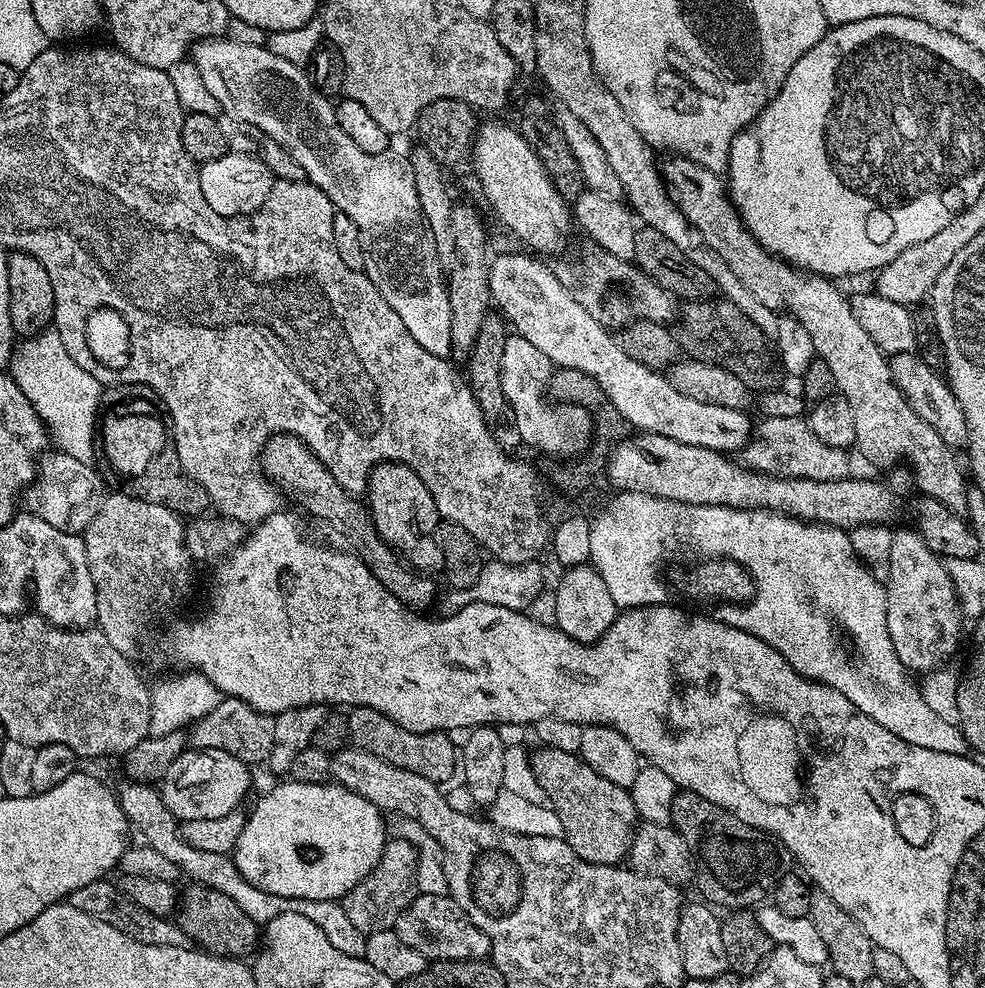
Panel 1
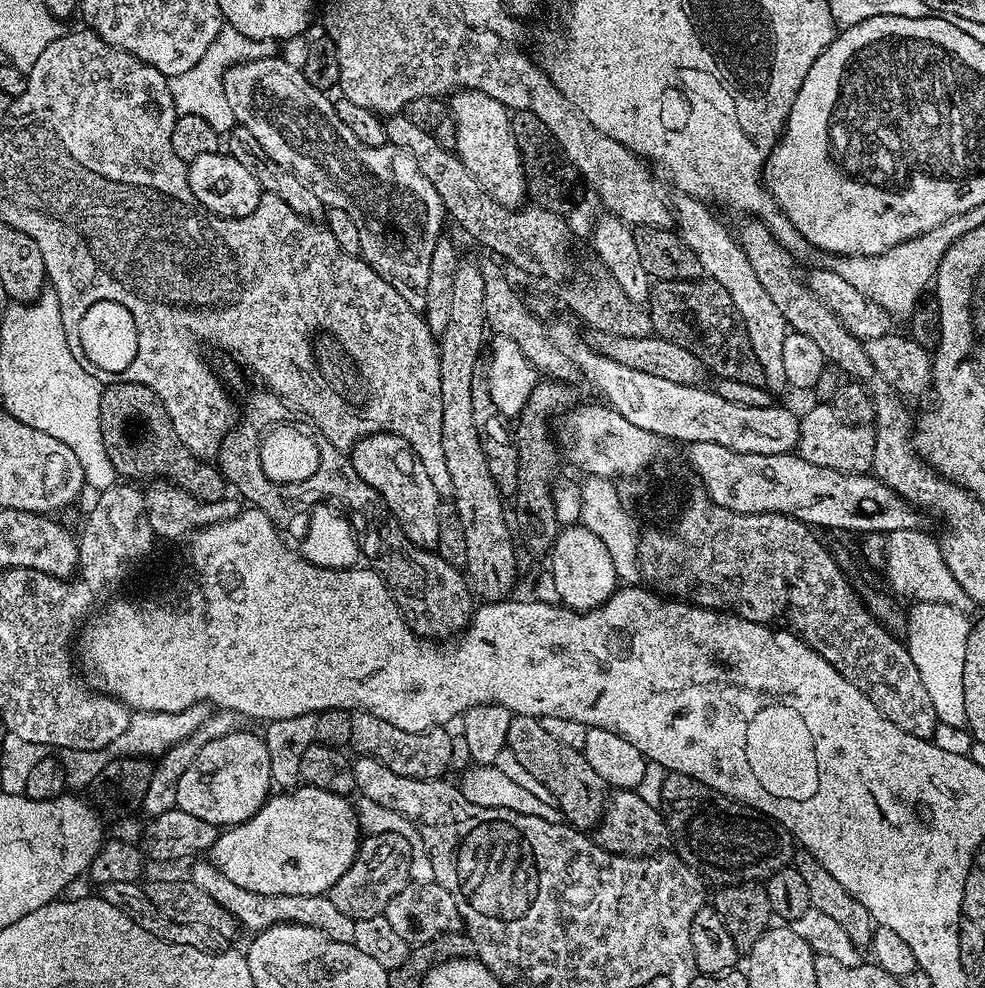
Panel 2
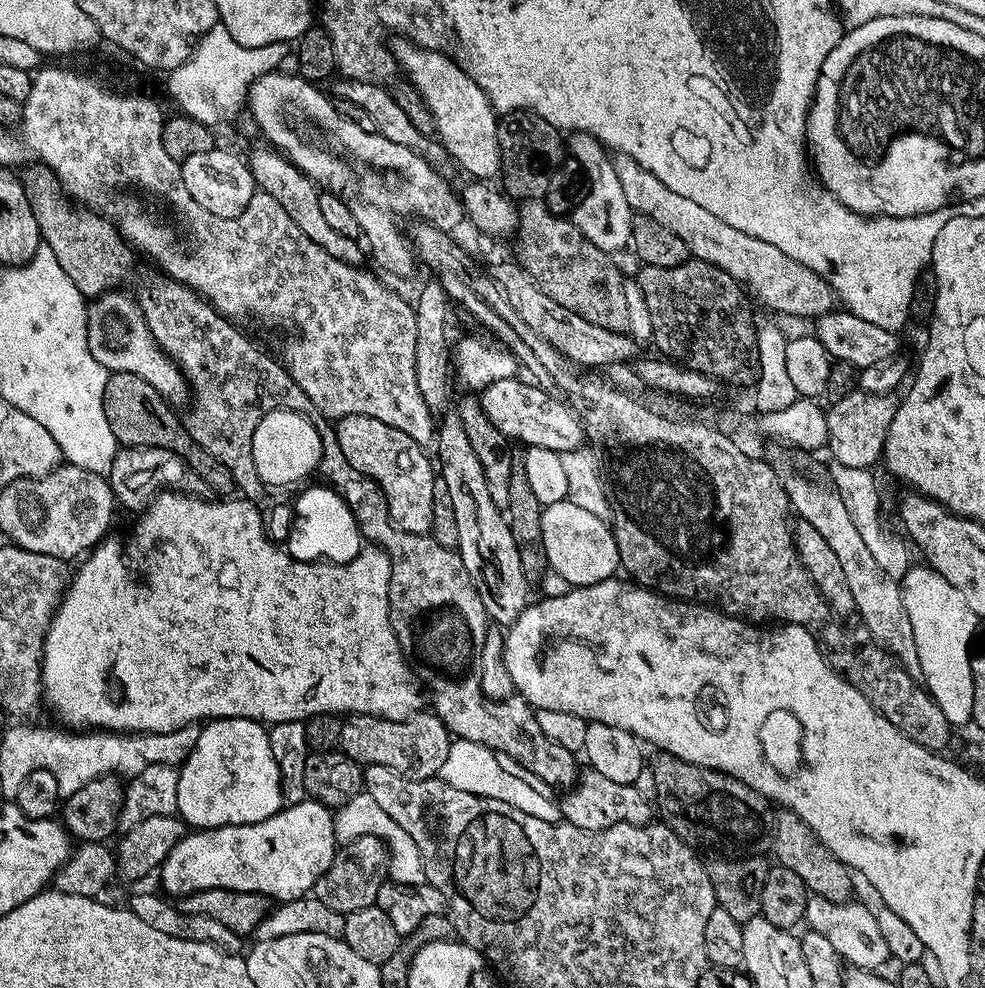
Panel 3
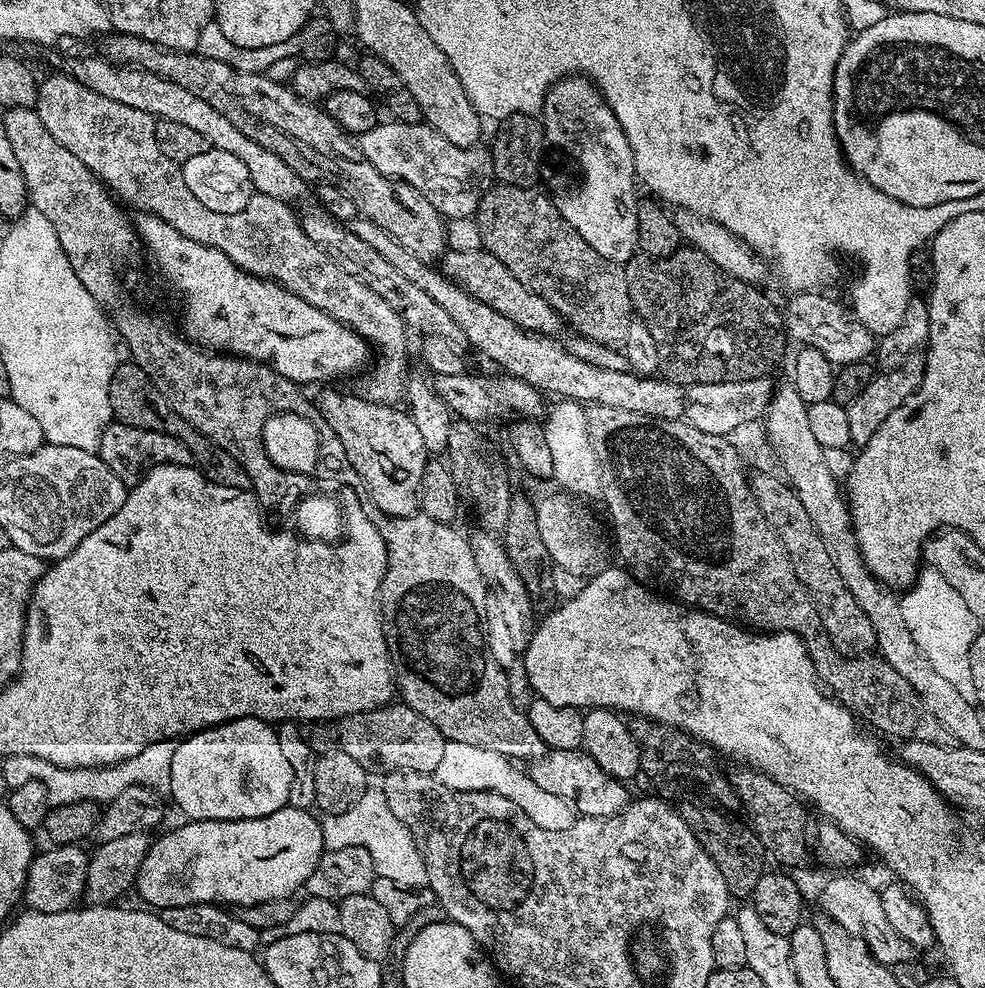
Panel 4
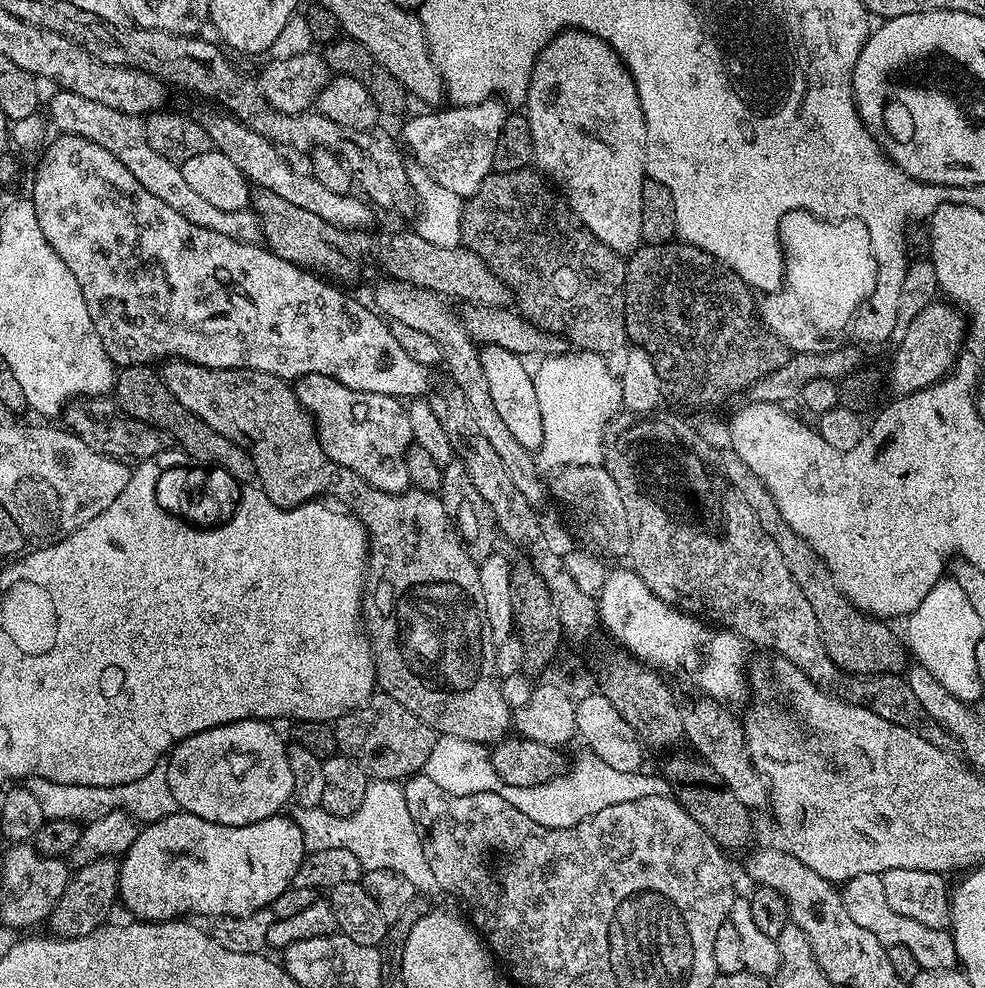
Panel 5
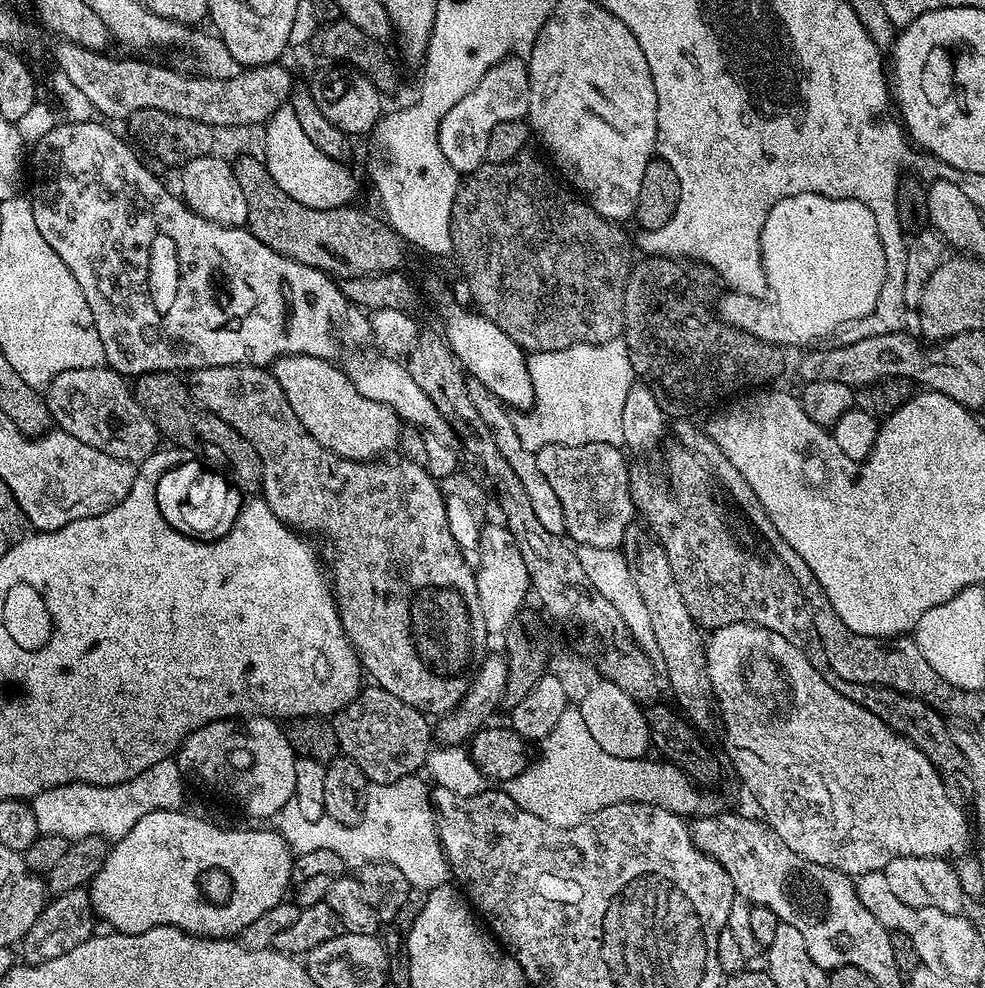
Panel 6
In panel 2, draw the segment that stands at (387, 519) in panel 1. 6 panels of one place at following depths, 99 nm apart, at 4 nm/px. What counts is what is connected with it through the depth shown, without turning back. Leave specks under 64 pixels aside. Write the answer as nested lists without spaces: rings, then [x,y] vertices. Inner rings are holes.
[[[376,432],[372,436],[363,436],[350,449],[354,470],[363,482],[368,483],[384,500],[384,504],[400,524],[409,544],[420,548],[435,549],[438,542],[438,510],[442,503],[442,494],[434,490],[426,466],[414,454],[414,450],[400,436],[393,432]]]

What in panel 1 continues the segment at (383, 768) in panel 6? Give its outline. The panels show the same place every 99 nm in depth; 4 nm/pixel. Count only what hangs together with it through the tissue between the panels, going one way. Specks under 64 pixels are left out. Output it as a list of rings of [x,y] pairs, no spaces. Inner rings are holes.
[[[352,708],[347,713],[348,738],[351,747],[366,750],[366,754],[374,754],[374,758],[382,758],[382,762],[390,762],[390,766],[398,766],[402,770],[410,770],[410,774],[422,774],[437,786],[457,775],[458,748],[452,745],[452,736],[446,732],[411,732],[402,730],[398,722],[390,722],[386,714],[378,714],[373,708]]]

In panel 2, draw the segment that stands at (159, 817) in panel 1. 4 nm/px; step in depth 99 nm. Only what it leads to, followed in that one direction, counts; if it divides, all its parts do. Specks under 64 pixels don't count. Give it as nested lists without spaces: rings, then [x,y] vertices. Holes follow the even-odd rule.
[[[208,862],[194,865],[190,879],[194,886],[198,886],[198,890],[210,894],[210,898],[214,898],[218,906],[226,906],[226,910],[230,910],[230,914],[234,914],[234,918],[240,923],[241,929],[248,931],[249,928],[249,933],[265,932],[279,924],[301,924],[326,934],[326,938],[334,938],[334,942],[351,944],[354,938],[356,921],[346,918],[346,914],[342,914],[342,910],[338,910],[338,906],[330,902],[327,894],[254,894],[254,890],[242,890],[242,886],[234,886],[234,882],[226,878],[226,874],[222,874]]]

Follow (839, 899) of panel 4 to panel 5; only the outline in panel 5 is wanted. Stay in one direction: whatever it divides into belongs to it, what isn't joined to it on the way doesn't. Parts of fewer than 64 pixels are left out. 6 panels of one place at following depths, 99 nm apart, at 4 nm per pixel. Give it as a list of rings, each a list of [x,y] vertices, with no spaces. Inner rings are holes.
[[[858,874],[858,878],[850,878],[843,881],[840,892],[842,902],[846,906],[846,914],[858,922],[882,942],[885,948],[890,949],[896,946],[906,946],[914,958],[918,958],[921,969],[930,971],[952,970],[957,967],[956,946],[952,941],[951,931],[944,928],[927,928],[922,922],[914,922],[912,918],[902,918],[902,914],[894,914],[886,902],[886,894],[882,890],[882,875]]]

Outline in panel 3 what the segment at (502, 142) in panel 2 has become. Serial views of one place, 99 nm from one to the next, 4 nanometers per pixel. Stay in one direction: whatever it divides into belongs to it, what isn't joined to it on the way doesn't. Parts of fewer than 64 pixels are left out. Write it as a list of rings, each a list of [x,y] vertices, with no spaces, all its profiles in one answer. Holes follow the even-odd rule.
[[[398,38],[395,40],[390,46],[392,56],[396,59],[399,71],[406,77],[408,83],[416,87],[418,94],[422,94],[430,114],[434,114],[435,135],[438,137],[445,153],[449,157],[453,156],[472,175],[469,177],[475,178],[477,181],[488,182],[491,181],[491,176],[499,177],[500,151],[498,150],[498,138],[496,137],[498,113],[493,110],[490,98],[486,98],[482,86],[478,86],[478,82],[474,82],[474,78],[470,78],[470,74],[455,59],[452,61],[450,57],[443,56],[442,53],[435,52],[432,48],[419,48],[415,44],[417,41],[412,38]]]

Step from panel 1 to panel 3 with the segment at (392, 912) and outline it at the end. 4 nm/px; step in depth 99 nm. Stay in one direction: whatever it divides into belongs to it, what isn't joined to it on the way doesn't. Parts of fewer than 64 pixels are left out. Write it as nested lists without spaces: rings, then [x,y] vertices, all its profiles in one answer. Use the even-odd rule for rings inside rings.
[[[363,836],[354,838],[349,844],[341,844],[337,847],[334,862],[330,862],[330,870],[318,878],[313,886],[311,895],[318,902],[330,906],[330,910],[338,910],[342,913],[362,910],[375,905],[378,898],[378,890],[388,880],[388,848],[378,838]]]

